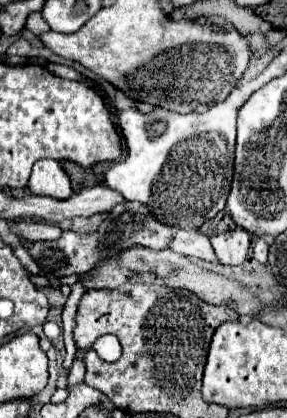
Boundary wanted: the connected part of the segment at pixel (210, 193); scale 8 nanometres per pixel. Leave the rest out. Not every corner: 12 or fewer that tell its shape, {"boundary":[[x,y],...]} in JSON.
{"boundary":[[251,80],[207,112],[123,110],[105,186],[159,222],[225,208]]}

